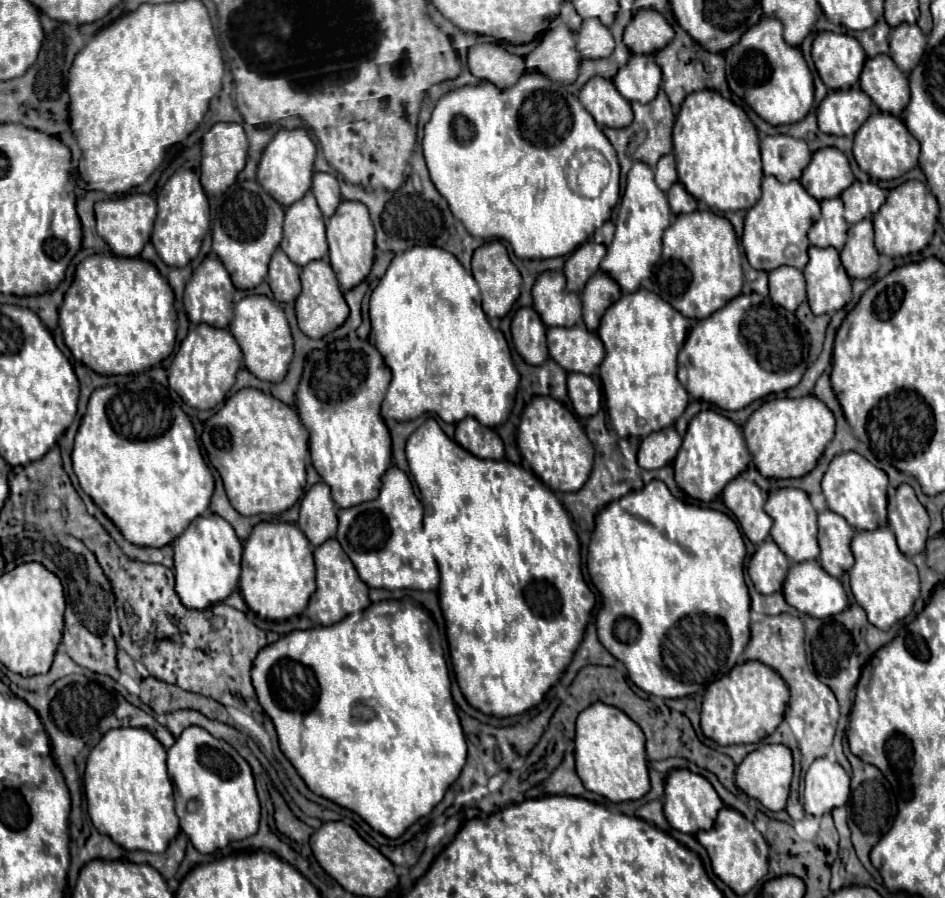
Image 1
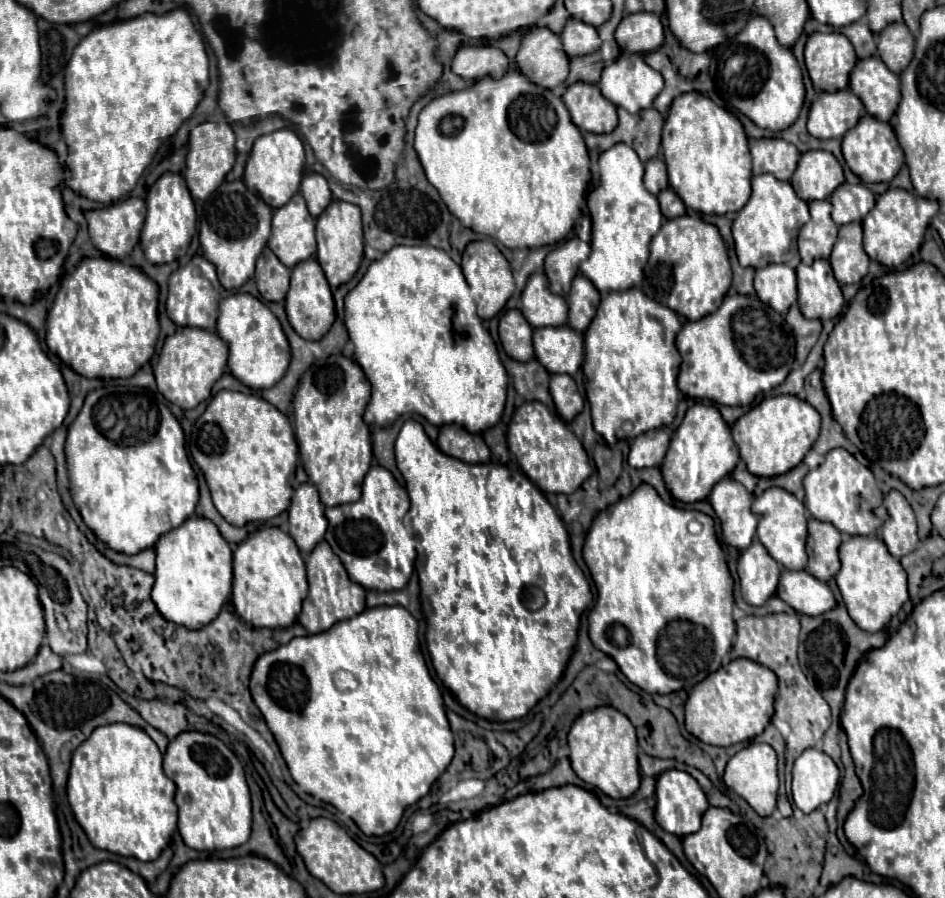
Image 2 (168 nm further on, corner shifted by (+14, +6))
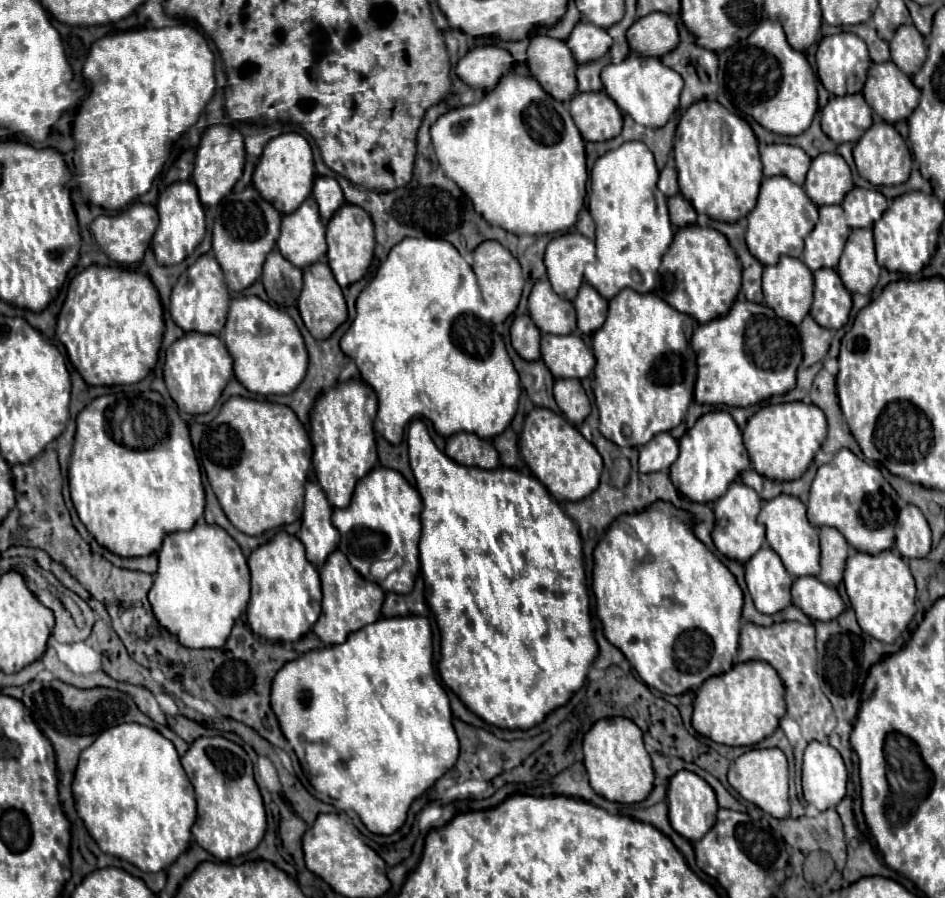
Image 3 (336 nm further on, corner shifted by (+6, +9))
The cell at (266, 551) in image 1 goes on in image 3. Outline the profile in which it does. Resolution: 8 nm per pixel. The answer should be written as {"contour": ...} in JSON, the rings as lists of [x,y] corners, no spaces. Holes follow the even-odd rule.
{"contour":[[[280,531],[250,553],[248,567],[252,575],[252,595],[246,619],[252,631],[270,641],[296,641],[306,635],[322,611],[322,591],[318,569],[306,559],[302,541]]]}

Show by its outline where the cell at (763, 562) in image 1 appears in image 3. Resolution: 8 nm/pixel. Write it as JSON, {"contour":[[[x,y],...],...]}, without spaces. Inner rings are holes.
{"contour":[[[768,545],[744,563],[744,577],[758,611],[772,615],[790,605],[790,587],[794,579]]]}

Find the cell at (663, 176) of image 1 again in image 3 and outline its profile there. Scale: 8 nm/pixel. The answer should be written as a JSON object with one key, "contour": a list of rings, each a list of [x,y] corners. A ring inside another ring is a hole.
{"contour":[[[666,165],[666,167],[660,171],[658,189],[660,189],[666,197],[678,193],[678,179],[676,179],[676,177],[678,177],[678,175],[676,175],[676,169],[674,169],[674,167],[668,167],[668,165]]]}

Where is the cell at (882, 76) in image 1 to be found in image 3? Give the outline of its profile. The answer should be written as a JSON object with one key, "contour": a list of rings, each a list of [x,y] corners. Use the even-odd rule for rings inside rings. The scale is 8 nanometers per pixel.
{"contour":[[[892,61],[870,65],[862,93],[866,103],[888,123],[908,119],[918,105],[918,89]]]}

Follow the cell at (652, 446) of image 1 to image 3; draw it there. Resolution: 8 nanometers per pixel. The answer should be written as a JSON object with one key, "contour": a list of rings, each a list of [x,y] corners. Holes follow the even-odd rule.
{"contour":[[[670,433],[654,435],[646,447],[640,449],[640,471],[666,471],[678,457],[678,441]]]}

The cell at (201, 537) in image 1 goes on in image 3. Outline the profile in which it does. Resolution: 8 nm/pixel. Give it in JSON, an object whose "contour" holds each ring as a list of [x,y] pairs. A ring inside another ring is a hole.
{"contour":[[[198,521],[188,531],[176,531],[166,535],[162,549],[158,551],[158,559],[160,567],[154,577],[154,587],[148,593],[158,623],[170,633],[178,635],[178,641],[190,649],[222,647],[222,643],[226,643],[230,635],[234,621],[246,609],[250,597],[248,565],[238,543],[220,525],[208,525],[206,521]]]}

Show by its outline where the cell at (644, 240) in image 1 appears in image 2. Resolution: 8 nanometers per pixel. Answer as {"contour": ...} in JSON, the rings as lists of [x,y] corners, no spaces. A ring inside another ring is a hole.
{"contour":[[[612,146],[610,150],[602,152],[598,158],[598,184],[588,192],[586,204],[592,218],[592,254],[590,258],[580,266],[580,274],[586,276],[598,292],[612,292],[612,290],[628,290],[634,286],[640,286],[644,266],[648,260],[648,246],[654,234],[658,234],[662,226],[662,212],[658,206],[658,198],[650,194],[644,188],[642,182],[644,176],[644,164],[640,162],[638,154],[630,150],[630,146]]]}

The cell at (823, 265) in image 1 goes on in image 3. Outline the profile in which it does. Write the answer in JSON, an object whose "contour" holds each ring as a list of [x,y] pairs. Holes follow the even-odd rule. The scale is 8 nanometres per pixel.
{"contour":[[[818,269],[814,271],[814,303],[810,315],[814,315],[816,323],[822,327],[840,329],[850,315],[852,295],[844,287],[836,269]]]}

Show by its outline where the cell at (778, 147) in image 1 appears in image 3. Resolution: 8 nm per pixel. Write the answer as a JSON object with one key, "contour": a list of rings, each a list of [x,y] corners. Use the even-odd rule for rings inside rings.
{"contour":[[[760,145],[764,175],[784,175],[790,181],[802,185],[810,167],[810,157],[796,145]]]}

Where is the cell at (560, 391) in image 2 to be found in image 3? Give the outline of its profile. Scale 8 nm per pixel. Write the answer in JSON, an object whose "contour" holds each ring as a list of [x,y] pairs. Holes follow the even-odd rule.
{"contour":[[[556,379],[554,399],[566,419],[576,427],[580,427],[590,413],[590,399],[586,397],[586,391],[578,379]]]}

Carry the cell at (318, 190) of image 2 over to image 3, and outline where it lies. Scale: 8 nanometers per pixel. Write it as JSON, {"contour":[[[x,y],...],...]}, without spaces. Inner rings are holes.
{"contour":[[[316,177],[312,195],[318,201],[320,215],[322,215],[324,221],[330,221],[330,217],[334,215],[334,211],[338,207],[342,207],[342,203],[344,203],[342,189],[340,189],[338,181],[332,179],[332,177]]]}

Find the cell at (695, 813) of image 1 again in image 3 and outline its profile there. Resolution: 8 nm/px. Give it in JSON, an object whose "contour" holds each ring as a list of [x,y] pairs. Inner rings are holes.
{"contour":[[[678,771],[668,785],[668,811],[670,811],[670,823],[672,827],[686,839],[690,841],[698,841],[702,839],[702,835],[706,835],[706,831],[710,831],[710,827],[714,825],[716,819],[716,811],[718,811],[718,803],[716,803],[716,795],[712,791],[712,787],[698,777],[692,771]]]}

